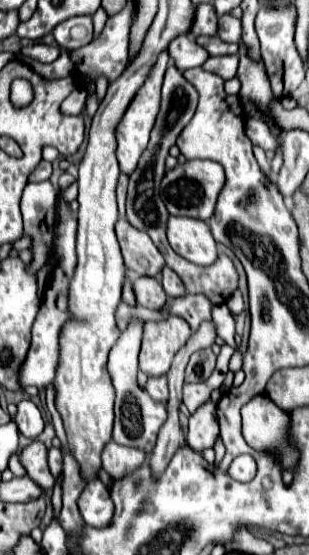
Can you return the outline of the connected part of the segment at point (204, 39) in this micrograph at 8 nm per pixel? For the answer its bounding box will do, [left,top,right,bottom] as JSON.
[197,36,237,56]

